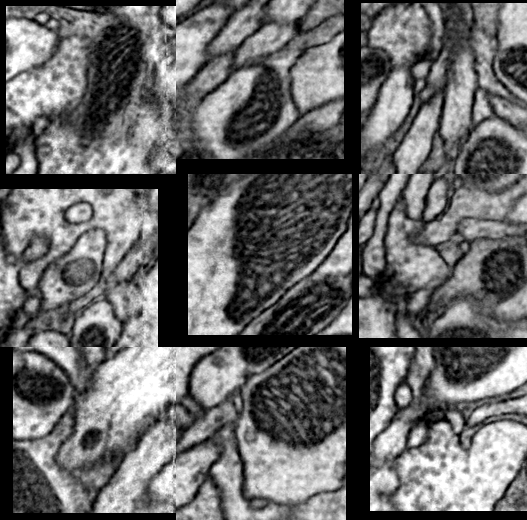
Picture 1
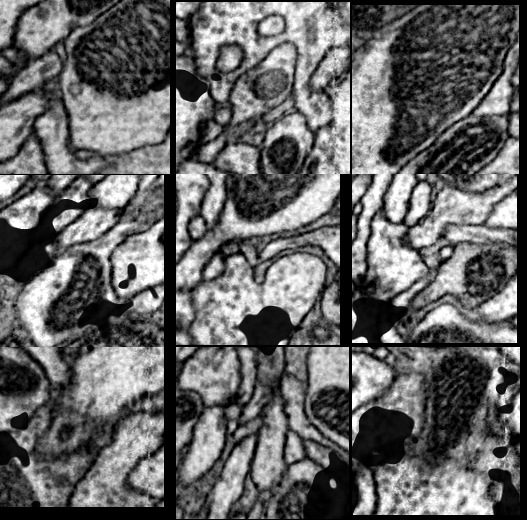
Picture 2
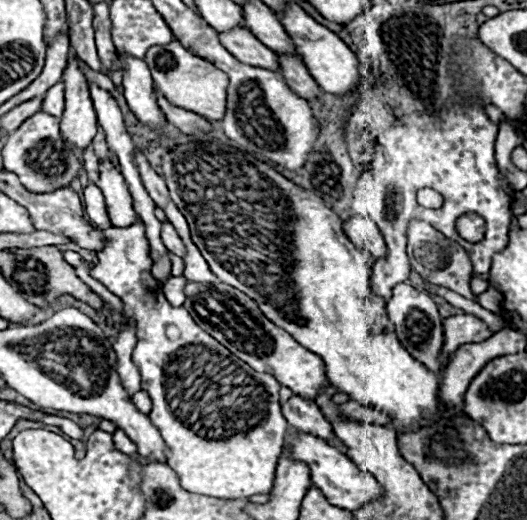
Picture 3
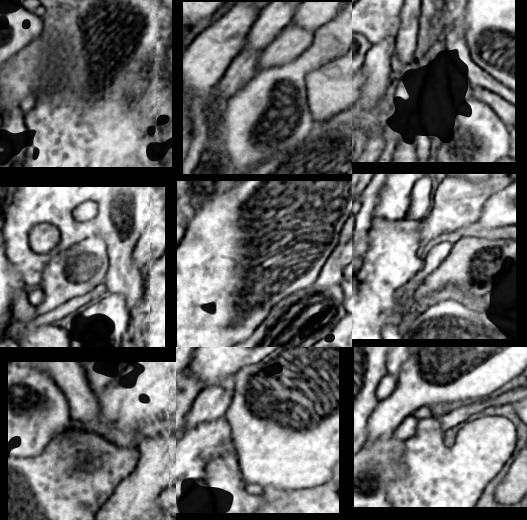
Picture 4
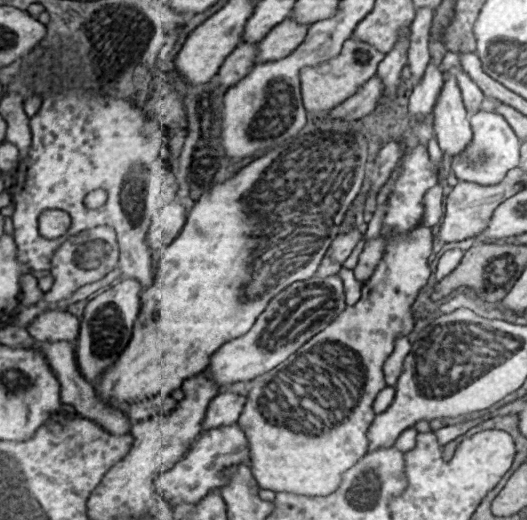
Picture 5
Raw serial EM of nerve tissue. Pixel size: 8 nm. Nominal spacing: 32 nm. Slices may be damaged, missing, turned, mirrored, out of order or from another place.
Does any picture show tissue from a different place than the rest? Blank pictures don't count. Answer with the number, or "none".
none

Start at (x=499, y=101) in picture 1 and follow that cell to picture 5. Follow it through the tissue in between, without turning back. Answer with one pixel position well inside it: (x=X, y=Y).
(x=524, y=127)

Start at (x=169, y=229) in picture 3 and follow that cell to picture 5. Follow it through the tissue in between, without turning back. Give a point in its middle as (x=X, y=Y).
(x=342, y=247)

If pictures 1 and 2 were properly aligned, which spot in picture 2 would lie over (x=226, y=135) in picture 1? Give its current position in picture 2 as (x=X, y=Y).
(x=45, y=323)

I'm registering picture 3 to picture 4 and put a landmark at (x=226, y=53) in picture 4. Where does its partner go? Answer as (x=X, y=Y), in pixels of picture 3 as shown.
(x=307, y=51)

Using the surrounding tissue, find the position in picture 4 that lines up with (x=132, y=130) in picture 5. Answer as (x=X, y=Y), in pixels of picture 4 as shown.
(x=127, y=123)

